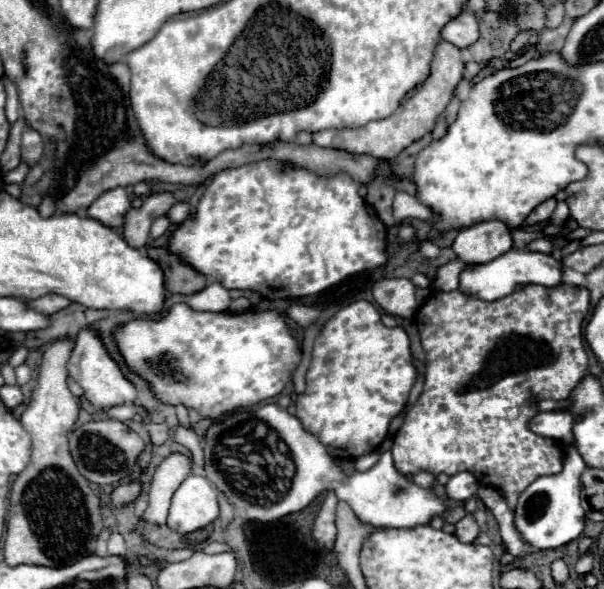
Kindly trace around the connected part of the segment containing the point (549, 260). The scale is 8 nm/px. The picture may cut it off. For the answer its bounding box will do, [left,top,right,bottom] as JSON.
[459,250,561,300]

